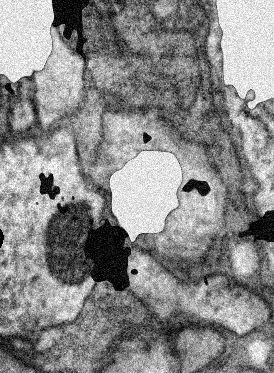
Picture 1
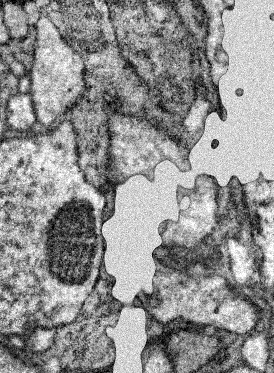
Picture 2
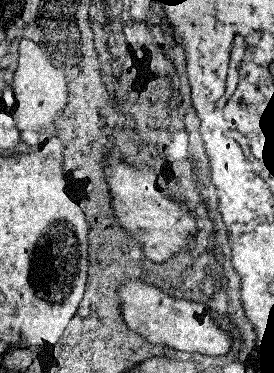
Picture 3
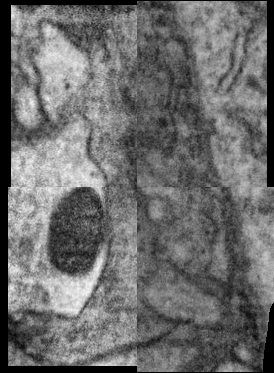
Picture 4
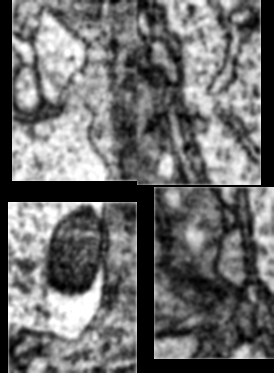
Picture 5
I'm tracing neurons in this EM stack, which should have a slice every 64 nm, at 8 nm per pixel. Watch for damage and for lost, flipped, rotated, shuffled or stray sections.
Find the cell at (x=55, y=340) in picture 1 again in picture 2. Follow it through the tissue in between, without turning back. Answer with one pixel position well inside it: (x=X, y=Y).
(x=43, y=339)

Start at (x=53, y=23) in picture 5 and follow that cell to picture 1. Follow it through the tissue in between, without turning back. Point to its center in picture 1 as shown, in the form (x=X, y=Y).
(x=60, y=80)

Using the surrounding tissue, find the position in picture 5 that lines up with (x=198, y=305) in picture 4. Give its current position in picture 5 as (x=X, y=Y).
(x=215, y=292)

